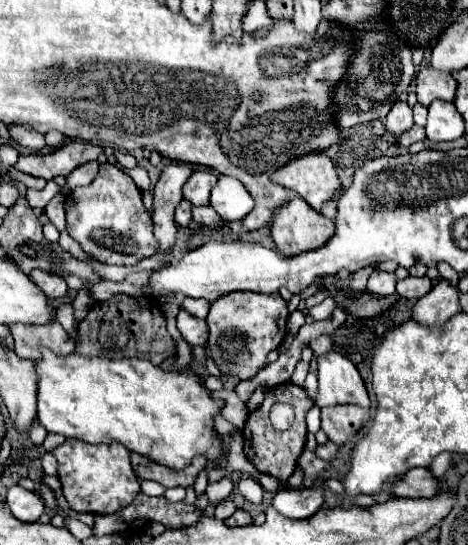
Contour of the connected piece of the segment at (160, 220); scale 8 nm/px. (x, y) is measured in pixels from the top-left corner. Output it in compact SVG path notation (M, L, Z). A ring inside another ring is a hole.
M171 163L161 171L161 177L153 189L153 233L159 241L159 251L165 253L173 249L175 245L175 235L177 235L177 225L173 221L175 207L183 199L181 189L193 169L185 163Z

